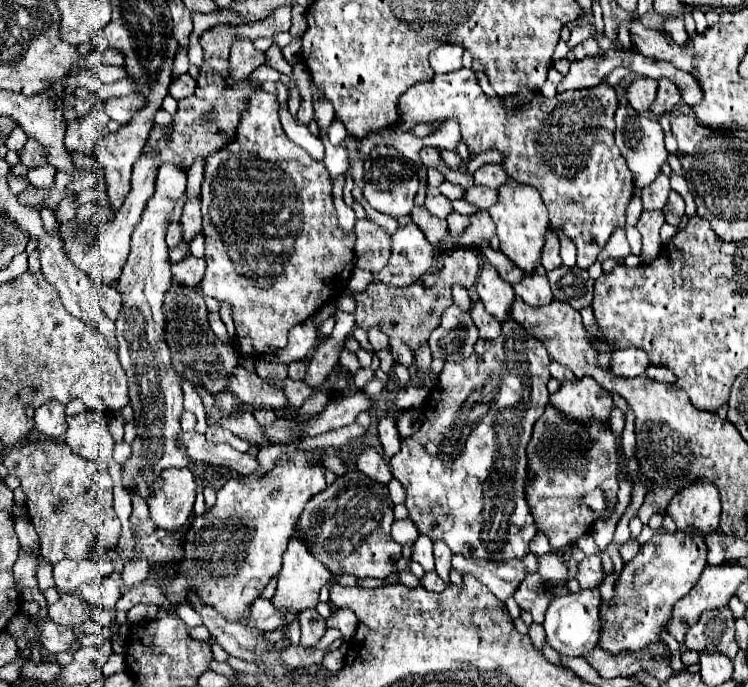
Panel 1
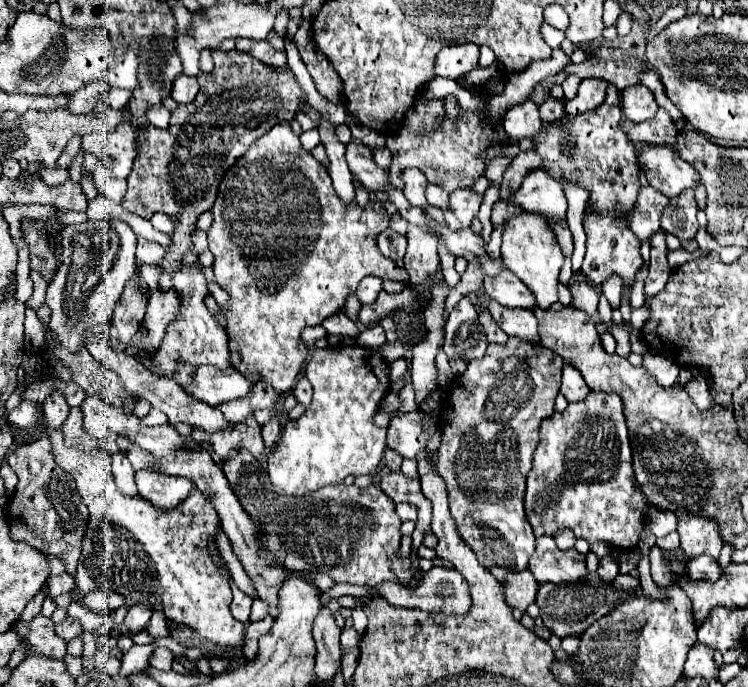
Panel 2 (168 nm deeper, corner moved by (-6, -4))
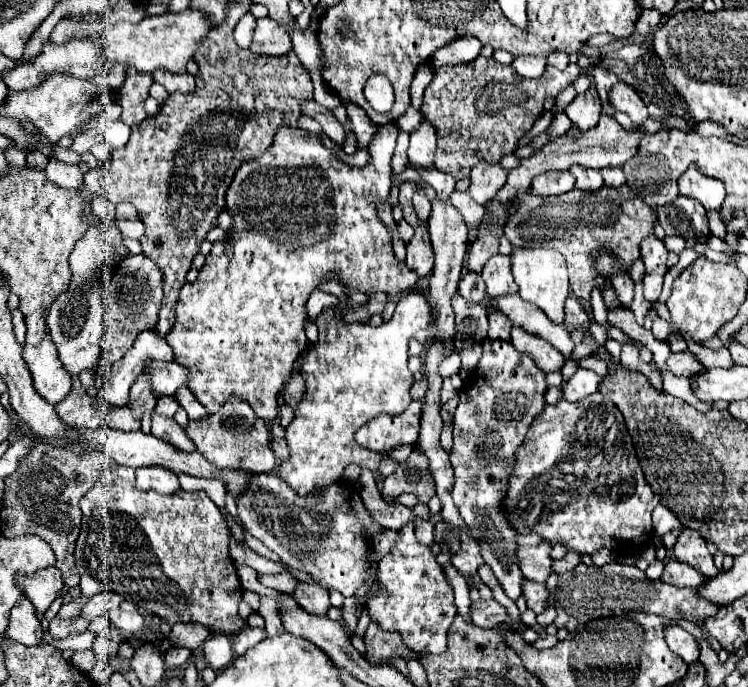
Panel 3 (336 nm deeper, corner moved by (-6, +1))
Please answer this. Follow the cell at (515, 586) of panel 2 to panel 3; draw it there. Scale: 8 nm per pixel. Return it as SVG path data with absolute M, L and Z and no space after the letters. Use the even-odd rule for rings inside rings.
M530 579L522 581L522 595L526 599L528 609L532 609L534 613L542 613L544 611L544 601L548 597L544 583L534 583Z

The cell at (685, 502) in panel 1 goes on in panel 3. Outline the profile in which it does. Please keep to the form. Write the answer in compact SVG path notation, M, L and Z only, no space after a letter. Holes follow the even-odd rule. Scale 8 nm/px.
M690 527L682 529L682 533L678 535L678 541L674 545L674 555L678 561L690 563L692 567L700 569L708 577L714 577L718 573L712 553L708 549L708 543L696 529L690 529Z

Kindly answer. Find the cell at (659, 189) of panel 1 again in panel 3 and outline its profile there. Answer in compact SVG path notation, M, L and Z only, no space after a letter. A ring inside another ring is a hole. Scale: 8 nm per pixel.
M626 183L620 187L602 187L598 191L562 193L556 197L538 197L526 193L518 197L510 209L510 221L504 227L504 235L516 247L550 245L560 251L568 261L570 287L578 299L590 301L594 287L604 285L604 277L594 277L590 265L594 265L594 249L606 247L616 253L622 265L632 265L640 257L640 241L654 233L658 221L656 209L642 201ZM518 203L518 207L516 207ZM596 209L596 211L594 211Z

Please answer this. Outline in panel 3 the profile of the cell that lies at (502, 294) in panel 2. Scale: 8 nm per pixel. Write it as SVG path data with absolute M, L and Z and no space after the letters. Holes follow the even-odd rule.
M494 255L482 269L486 293L490 299L518 293L518 285L510 273L510 259L506 255Z

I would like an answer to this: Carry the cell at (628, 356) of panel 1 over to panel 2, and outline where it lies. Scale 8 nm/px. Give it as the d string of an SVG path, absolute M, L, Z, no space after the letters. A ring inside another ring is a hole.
M644 352L644 368L654 374L658 384L666 388L674 386L680 372L680 366L676 362L670 362L670 358L662 358L660 354L650 354L650 352Z

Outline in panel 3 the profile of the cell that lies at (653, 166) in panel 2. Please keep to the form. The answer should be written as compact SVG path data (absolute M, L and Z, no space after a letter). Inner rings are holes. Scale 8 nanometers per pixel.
M690 165L684 171L684 175L678 179L678 191L680 195L698 199L704 209L720 209L726 195L722 181L700 173L698 165Z

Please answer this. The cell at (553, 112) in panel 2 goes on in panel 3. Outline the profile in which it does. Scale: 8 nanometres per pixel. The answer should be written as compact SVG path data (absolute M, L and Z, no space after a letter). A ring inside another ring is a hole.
M578 163L570 165L568 173L572 173L576 177L576 189L584 189L584 191L596 191L604 185L600 173L596 169L590 169L590 167L582 167Z

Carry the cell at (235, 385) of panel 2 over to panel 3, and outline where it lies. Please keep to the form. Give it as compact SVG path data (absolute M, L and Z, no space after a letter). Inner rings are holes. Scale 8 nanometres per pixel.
M148 361L146 369L152 371L152 389L160 395L176 395L180 387L188 387L190 369L178 361Z

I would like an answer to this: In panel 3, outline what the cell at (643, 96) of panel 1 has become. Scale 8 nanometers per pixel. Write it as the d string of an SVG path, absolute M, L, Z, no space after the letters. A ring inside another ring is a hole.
M616 83L610 91L610 103L626 113L634 123L644 123L648 119L648 109L644 105L644 101L640 99L640 95L626 83Z

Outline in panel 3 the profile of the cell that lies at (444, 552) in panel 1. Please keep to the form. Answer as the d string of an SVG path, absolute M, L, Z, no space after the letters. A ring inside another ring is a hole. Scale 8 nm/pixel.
M414 451L392 475L382 481L382 497L386 503L388 497L400 497L402 493L412 493L422 503L428 503L430 497L434 497L434 481L430 481L430 471L418 451Z

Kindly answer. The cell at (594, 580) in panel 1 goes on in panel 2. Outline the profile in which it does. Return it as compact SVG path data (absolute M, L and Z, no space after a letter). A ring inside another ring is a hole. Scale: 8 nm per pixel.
M550 536L536 538L536 550L530 556L528 570L534 574L538 584L572 582L588 574L584 556L574 548L558 550L554 538Z

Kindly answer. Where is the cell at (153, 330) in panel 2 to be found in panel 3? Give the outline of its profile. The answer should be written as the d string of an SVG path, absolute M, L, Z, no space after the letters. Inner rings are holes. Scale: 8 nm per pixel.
M156 329L138 333L134 345L126 351L126 355L120 361L112 363L110 381L104 389L98 391L98 405L126 405L130 385L142 373L142 367L150 359L174 359L168 341Z

